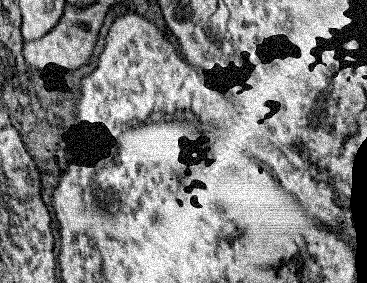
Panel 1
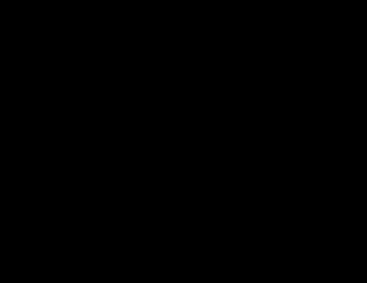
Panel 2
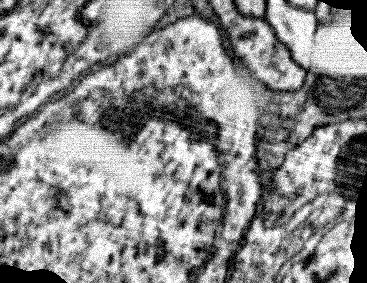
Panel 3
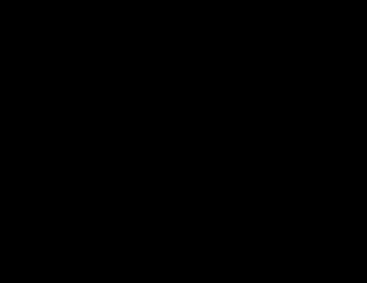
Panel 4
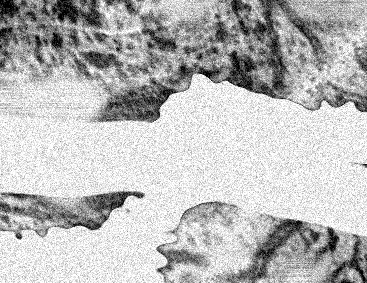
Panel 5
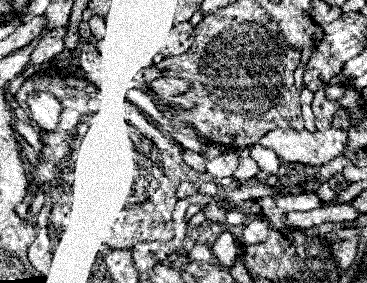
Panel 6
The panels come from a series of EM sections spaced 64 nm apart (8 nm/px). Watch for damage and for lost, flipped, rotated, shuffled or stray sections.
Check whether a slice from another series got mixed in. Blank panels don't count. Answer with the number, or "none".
6

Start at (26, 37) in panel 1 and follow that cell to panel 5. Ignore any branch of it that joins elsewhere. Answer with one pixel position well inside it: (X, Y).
(342, 251)

